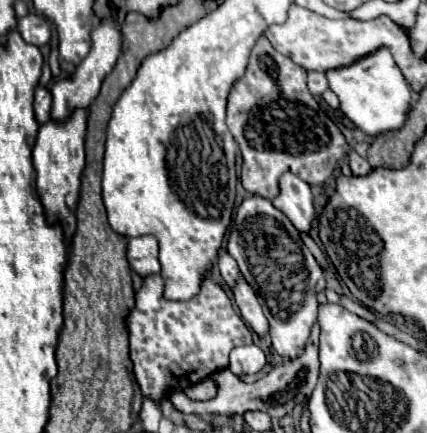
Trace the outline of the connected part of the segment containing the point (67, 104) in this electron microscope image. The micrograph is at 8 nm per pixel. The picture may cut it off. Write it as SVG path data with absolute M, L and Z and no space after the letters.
M112 19L102 21L94 27L94 31L92 31L92 49L86 55L86 59L76 67L72 77L66 77L66 79L62 79L62 81L58 81L50 87L50 93L52 93L52 111L50 111L50 115L52 115L54 121L64 121L76 109L88 109L90 107L92 99L96 99L96 95L100 91L100 85L102 85L104 77L116 65L116 59L120 55L120 47L122 47L120 33L116 31Z

